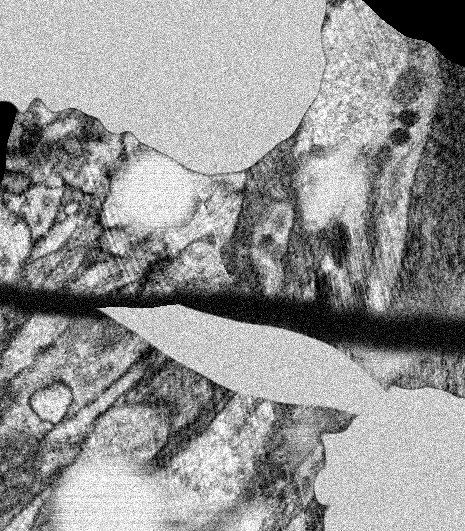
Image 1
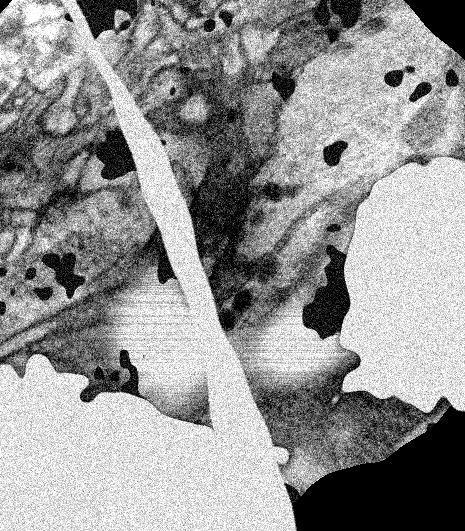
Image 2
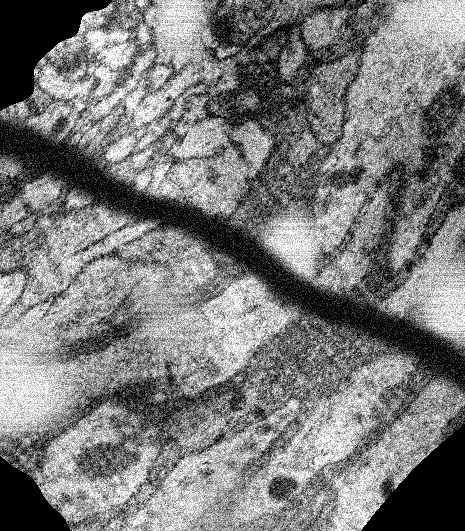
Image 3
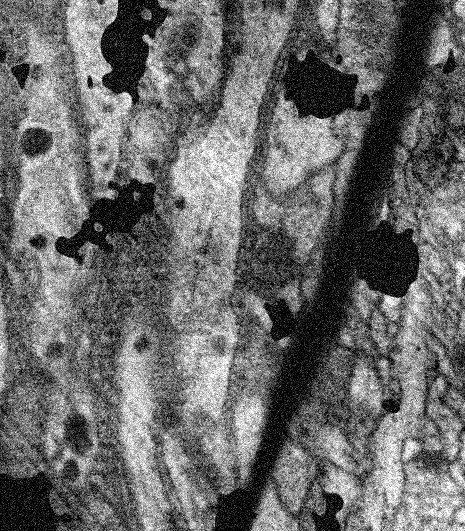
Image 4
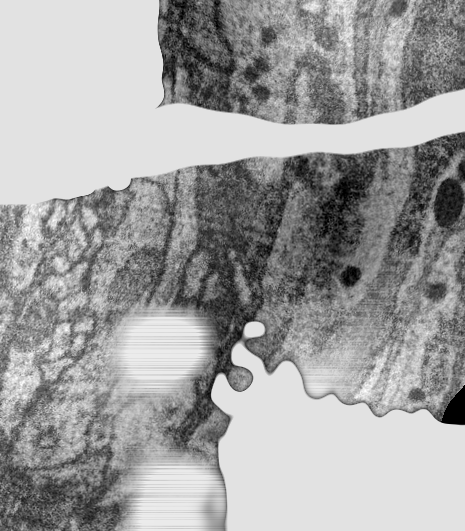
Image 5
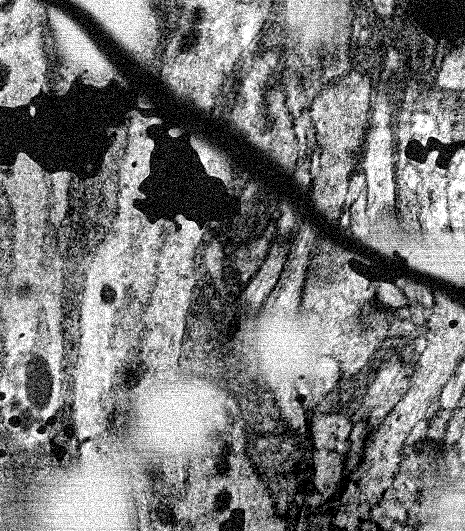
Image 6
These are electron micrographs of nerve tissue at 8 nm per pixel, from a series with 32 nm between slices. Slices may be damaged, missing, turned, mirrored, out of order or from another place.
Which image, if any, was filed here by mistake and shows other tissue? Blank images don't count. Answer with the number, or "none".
none

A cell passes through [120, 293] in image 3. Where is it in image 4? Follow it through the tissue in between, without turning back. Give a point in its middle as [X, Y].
[299, 140]

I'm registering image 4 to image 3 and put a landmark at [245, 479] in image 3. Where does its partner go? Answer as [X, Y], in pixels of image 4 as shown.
[73, 124]

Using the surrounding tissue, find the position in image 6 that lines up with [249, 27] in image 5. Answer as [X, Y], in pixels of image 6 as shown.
[240, 495]

